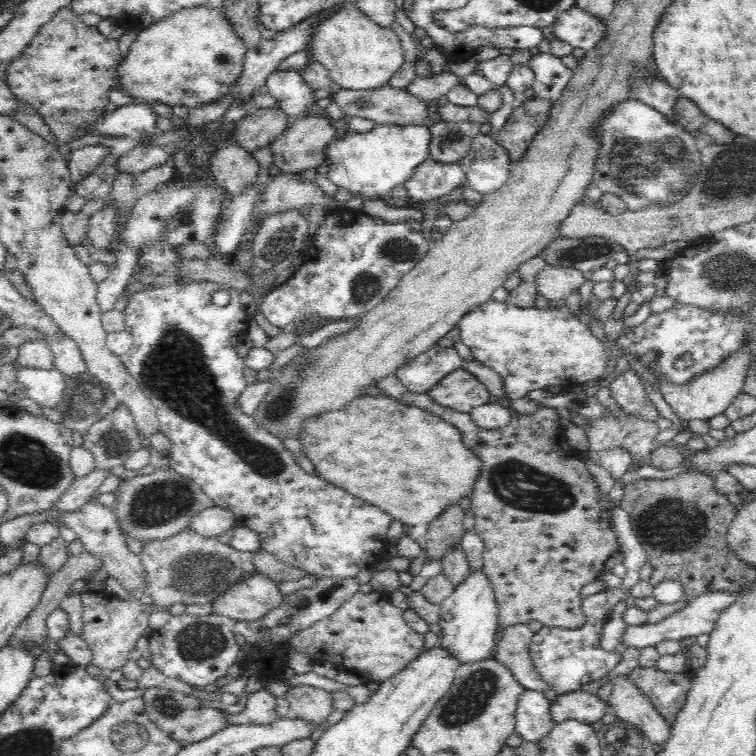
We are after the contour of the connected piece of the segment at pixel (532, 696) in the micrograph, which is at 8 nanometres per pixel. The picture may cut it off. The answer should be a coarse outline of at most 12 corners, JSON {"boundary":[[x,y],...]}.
{"boundary":[[525,689],[516,702],[515,733],[540,743],[554,728],[551,701]]}

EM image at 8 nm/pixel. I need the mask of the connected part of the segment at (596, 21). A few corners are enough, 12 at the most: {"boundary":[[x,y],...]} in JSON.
{"boundary":[[577,4],[559,12],[555,38],[594,50],[607,21]]}

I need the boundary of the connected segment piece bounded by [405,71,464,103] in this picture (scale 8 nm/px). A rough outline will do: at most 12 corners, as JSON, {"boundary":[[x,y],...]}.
{"boundary":[[452,71],[418,75],[405,89],[429,103],[464,82]]}

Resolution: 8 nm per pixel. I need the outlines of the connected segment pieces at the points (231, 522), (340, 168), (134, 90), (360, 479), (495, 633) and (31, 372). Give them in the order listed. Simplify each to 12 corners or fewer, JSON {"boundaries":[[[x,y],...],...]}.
{"boundaries":[[[214,506],[190,524],[196,533],[219,537],[239,523],[232,510]],[[426,126],[336,138],[327,177],[388,197],[430,157]],[[222,8],[140,30],[116,80],[136,104],[231,93],[246,51]],[[390,396],[308,418],[318,477],[404,525],[470,496],[460,429]],[[485,572],[441,602],[440,647],[489,659],[501,627]],[[15,361],[16,380],[40,407],[58,410],[63,374],[26,368]]]}

